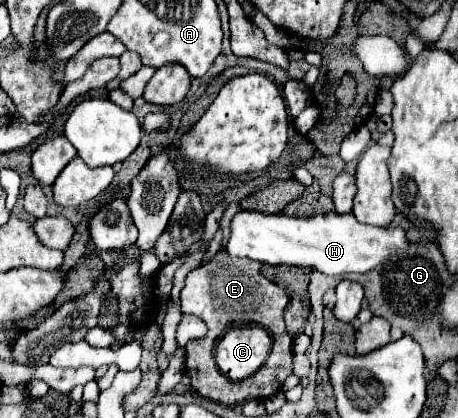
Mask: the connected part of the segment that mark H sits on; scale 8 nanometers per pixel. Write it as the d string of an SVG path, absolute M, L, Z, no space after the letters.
M240 211L232 219L232 235L226 245L230 257L248 257L268 265L296 265L310 267L324 275L368 273L384 263L390 255L408 249L406 233L400 227L372 227L358 223L352 213L340 215L336 211L314 217L264 215L256 211Z

